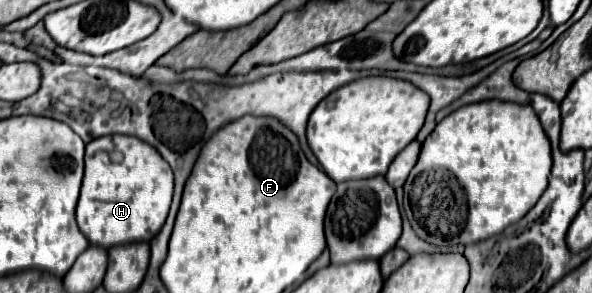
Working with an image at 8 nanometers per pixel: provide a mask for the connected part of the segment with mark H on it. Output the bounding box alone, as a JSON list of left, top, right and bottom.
[76,134,174,248]

